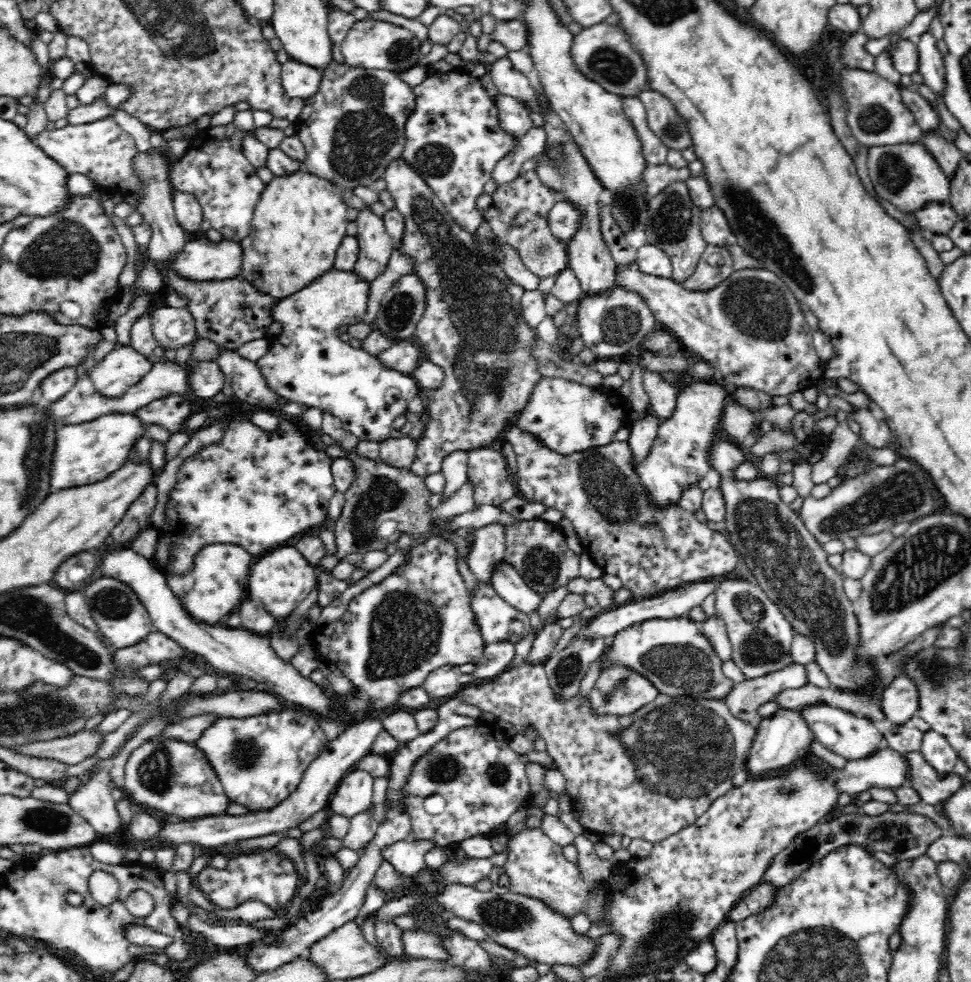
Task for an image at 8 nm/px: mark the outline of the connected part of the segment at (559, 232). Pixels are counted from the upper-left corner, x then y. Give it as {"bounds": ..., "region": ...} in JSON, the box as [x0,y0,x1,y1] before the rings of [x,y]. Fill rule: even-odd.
{"bounds":[549,199,585,242],"region":[[[567,199],[554,204],[549,222],[551,230],[556,237],[564,242],[570,241],[576,232],[585,226],[585,212],[581,210],[580,205]]]}

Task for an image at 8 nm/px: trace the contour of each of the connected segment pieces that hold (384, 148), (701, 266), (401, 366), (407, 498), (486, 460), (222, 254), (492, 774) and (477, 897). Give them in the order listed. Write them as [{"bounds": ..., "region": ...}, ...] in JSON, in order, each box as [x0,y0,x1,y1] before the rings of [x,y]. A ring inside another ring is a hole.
[{"bounds":[294,59,416,190],"region":[[[332,59],[326,66],[320,70],[321,71],[321,84],[319,85],[318,91],[305,98],[305,106],[302,114],[294,123],[296,131],[295,134],[297,138],[303,143],[306,152],[306,159],[303,165],[299,166],[302,171],[312,172],[326,181],[332,181],[338,185],[343,190],[346,188],[356,188],[356,186],[372,186],[376,180],[379,178],[384,178],[384,174],[388,166],[392,165],[397,159],[402,157],[405,145],[406,145],[406,134],[405,134],[405,124],[408,120],[408,116],[412,114],[413,107],[416,106],[416,96],[412,93],[412,89],[408,87],[408,84],[404,84],[399,79],[396,71],[389,70],[378,70],[378,69],[365,69],[362,67],[353,67],[346,64],[344,61],[339,63]]]},{"bounds":[682,244,734,290],"region":[[[707,244],[696,270],[682,285],[688,290],[706,290],[719,285],[734,271],[734,256],[728,245]]]},{"bounds":[375,340,425,374],"region":[[[410,340],[394,341],[386,350],[379,353],[375,358],[376,361],[380,361],[380,365],[404,374],[411,373],[425,360],[417,342]]]},{"bounds":[320,457,432,574],"region":[[[348,457],[354,463],[356,478],[345,492],[344,508],[340,518],[336,520],[335,539],[337,542],[337,554],[325,557],[321,560],[320,571],[332,574],[340,559],[347,554],[354,553],[366,555],[373,552],[385,552],[388,546],[396,544],[402,534],[410,534],[412,539],[422,538],[428,530],[431,530],[432,510],[430,498],[432,489],[426,487],[425,477],[416,475],[410,469],[400,469],[384,464],[379,458],[368,460],[362,457]],[[384,522],[396,522],[394,532],[387,537],[382,532]]]},{"bounds":[467,447,520,506],"region":[[[499,447],[476,448],[467,455],[467,482],[477,505],[499,506],[503,500],[520,496]]]},{"bounds":[172,236,244,280],"region":[[[205,236],[187,242],[172,267],[188,279],[222,280],[241,274],[242,258],[244,249],[240,241],[222,238],[213,242]]]},{"bounds":[399,725,532,848],"region":[[[476,725],[459,726],[451,730],[446,736],[438,739],[420,758],[417,758],[413,762],[409,770],[409,776],[406,777],[405,783],[401,786],[401,791],[399,792],[399,812],[411,819],[411,833],[416,838],[422,842],[430,841],[430,843],[434,845],[434,848],[446,848],[446,846],[450,846],[452,843],[459,844],[462,840],[467,840],[474,836],[489,836],[490,832],[495,828],[500,828],[503,824],[506,825],[506,821],[510,820],[512,814],[516,814],[520,808],[527,808],[528,805],[530,805],[529,799],[531,798],[530,790],[532,790],[532,786],[530,785],[528,776],[526,776],[526,770],[524,770],[525,764],[522,764],[522,762],[518,760],[518,753],[514,752],[514,750],[508,746],[508,740],[510,740],[510,738],[508,738],[502,730],[498,730],[498,728],[484,728],[484,726]],[[434,794],[442,796],[445,800],[444,810],[439,814],[430,814],[424,807],[426,798],[430,798],[430,796],[434,796]]]},{"bounds":[437,885,598,966],"region":[[[446,885],[444,894],[437,897],[448,915],[473,920],[482,926],[487,938],[509,948],[517,957],[523,957],[529,964],[548,966],[584,966],[596,952],[598,940],[586,932],[574,931],[570,917],[562,911],[552,909],[544,901],[523,894],[506,892],[503,895],[490,891],[476,891],[472,885]]]}]

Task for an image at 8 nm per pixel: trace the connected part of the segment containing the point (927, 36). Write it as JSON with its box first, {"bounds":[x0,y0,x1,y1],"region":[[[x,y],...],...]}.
{"bounds":[917,31,944,96],"region":[[[931,31],[921,34],[917,43],[917,70],[923,77],[923,84],[928,85],[934,94],[944,96],[943,56],[936,47],[936,42]]]}

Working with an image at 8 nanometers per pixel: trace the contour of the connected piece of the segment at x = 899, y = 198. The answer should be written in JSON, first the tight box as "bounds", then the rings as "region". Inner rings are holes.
{"bounds":[868,143,951,214],"region":[[[921,143],[873,147],[869,150],[868,166],[876,196],[902,213],[916,214],[928,204],[943,204],[949,200],[951,180]]]}

